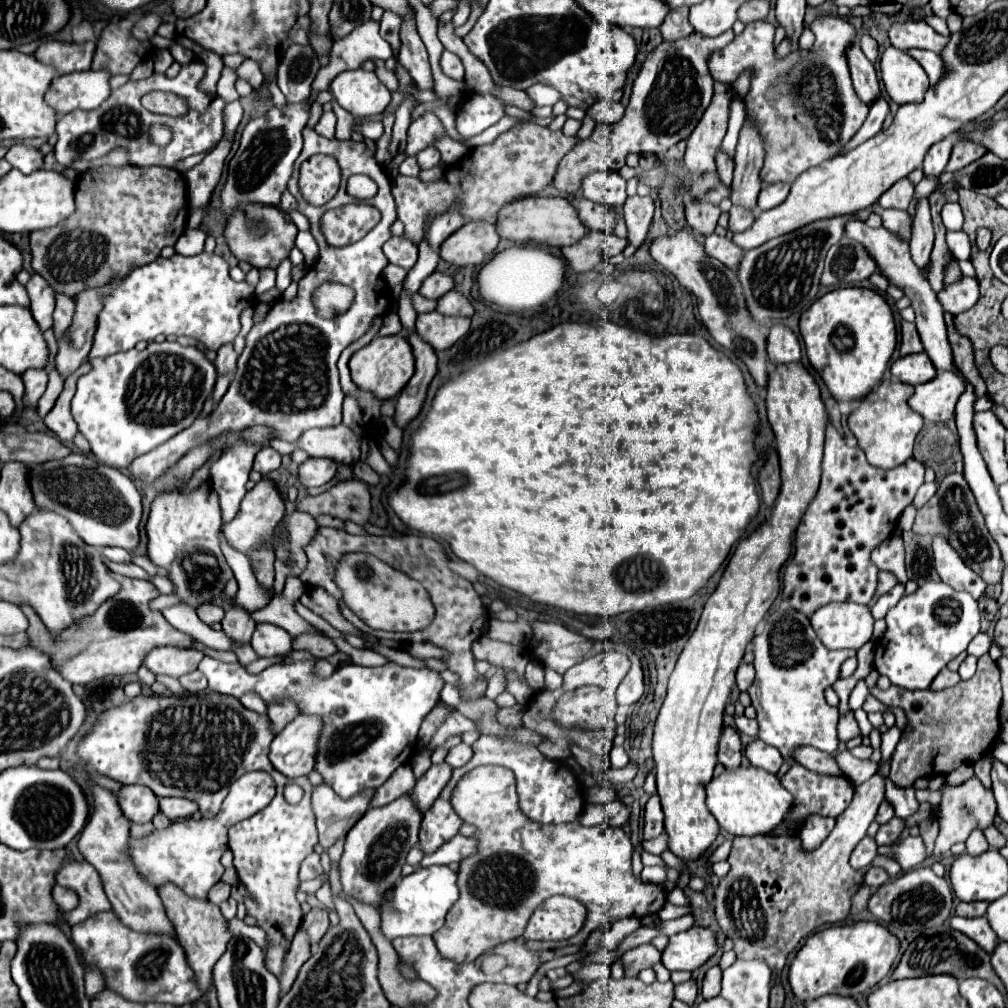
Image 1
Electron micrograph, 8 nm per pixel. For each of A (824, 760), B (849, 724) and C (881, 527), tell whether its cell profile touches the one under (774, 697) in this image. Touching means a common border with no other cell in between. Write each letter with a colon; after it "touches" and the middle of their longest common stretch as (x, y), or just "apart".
A: touches (810, 746)
B: touches (836, 728)
C: touches (797, 609)

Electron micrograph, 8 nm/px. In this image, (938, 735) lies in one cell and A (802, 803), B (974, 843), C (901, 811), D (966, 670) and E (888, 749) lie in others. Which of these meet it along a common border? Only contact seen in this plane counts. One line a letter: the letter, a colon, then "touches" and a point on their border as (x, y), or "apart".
A: apart
B: apart
C: touches (897, 784)
D: touches (973, 674)
E: touches (896, 746)

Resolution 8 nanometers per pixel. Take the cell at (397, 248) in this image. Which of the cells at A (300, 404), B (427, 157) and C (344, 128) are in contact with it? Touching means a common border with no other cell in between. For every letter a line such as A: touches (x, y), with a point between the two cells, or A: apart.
A: touches (383, 251)
B: apart
C: apart

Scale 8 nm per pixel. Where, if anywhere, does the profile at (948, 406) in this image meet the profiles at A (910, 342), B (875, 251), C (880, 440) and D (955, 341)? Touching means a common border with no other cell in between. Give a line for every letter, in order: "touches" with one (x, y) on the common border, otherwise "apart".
A: apart
B: touches (948, 370)
C: touches (912, 409)
D: touches (962, 377)

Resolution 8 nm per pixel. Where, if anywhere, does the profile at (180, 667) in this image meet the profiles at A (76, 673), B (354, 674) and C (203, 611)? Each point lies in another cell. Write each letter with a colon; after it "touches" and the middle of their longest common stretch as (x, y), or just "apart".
A: touches (163, 645)
B: touches (200, 661)
C: apart

